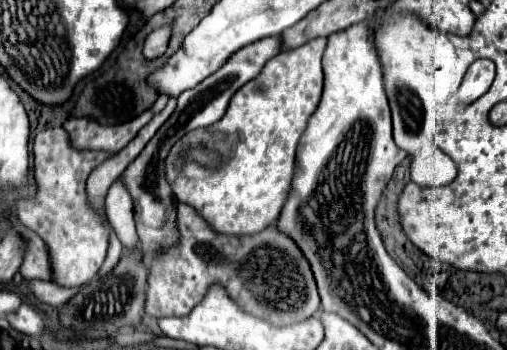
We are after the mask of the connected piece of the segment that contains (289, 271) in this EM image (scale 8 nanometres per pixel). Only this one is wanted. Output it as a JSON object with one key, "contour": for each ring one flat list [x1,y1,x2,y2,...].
{"contour":[[179,204,177,228,179,242,153,258,145,306,149,316,185,316,203,300,213,284,223,286,225,292,229,292,229,298,233,298,233,302,247,314,265,318,277,326,303,322,319,310,319,294,309,262,297,244,275,226,239,238,217,234,191,206]]}

